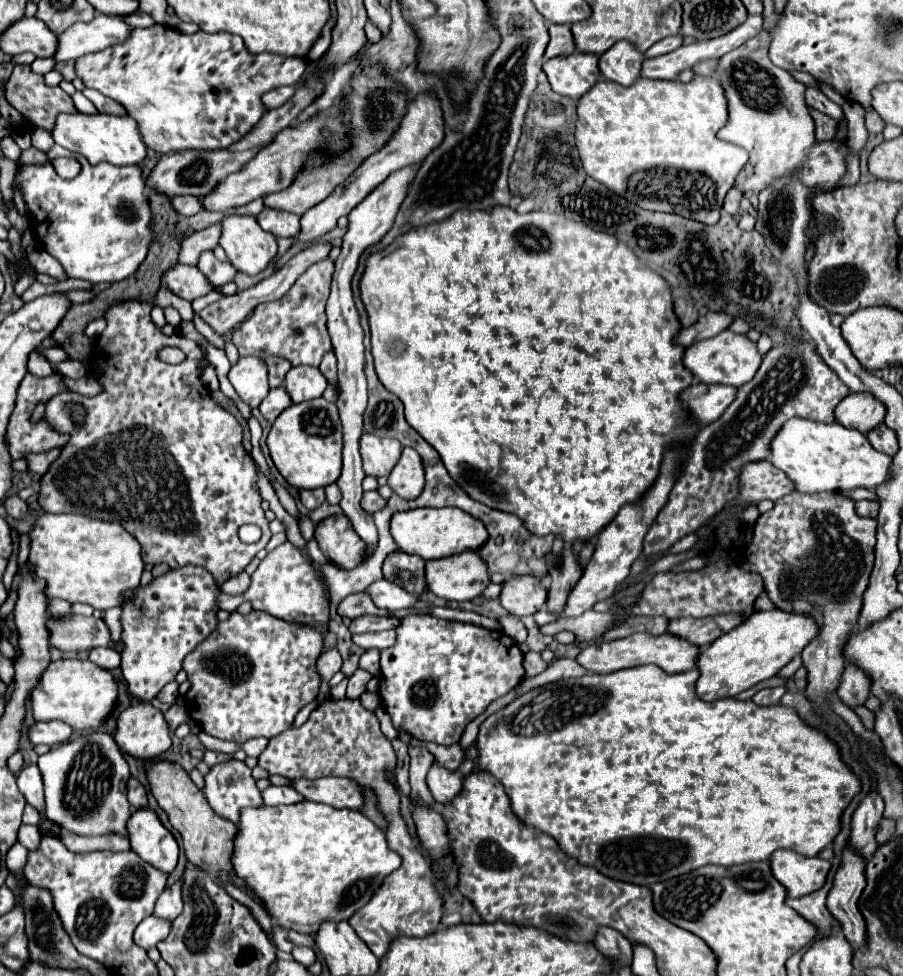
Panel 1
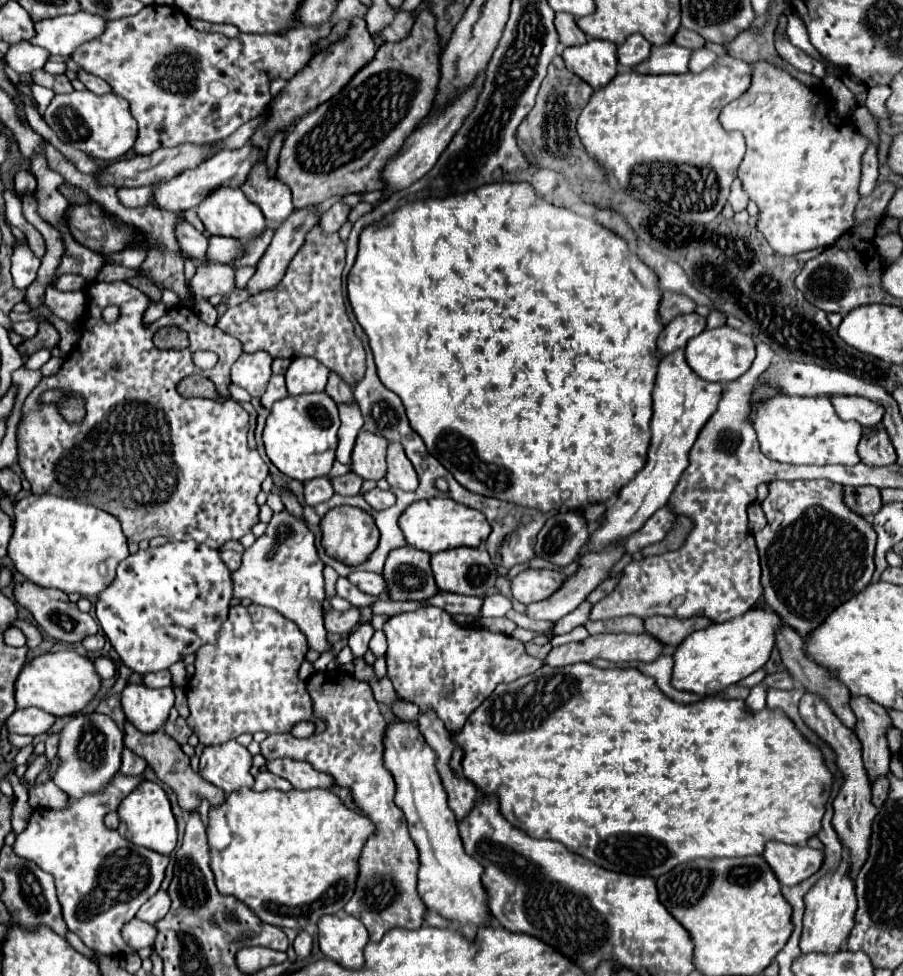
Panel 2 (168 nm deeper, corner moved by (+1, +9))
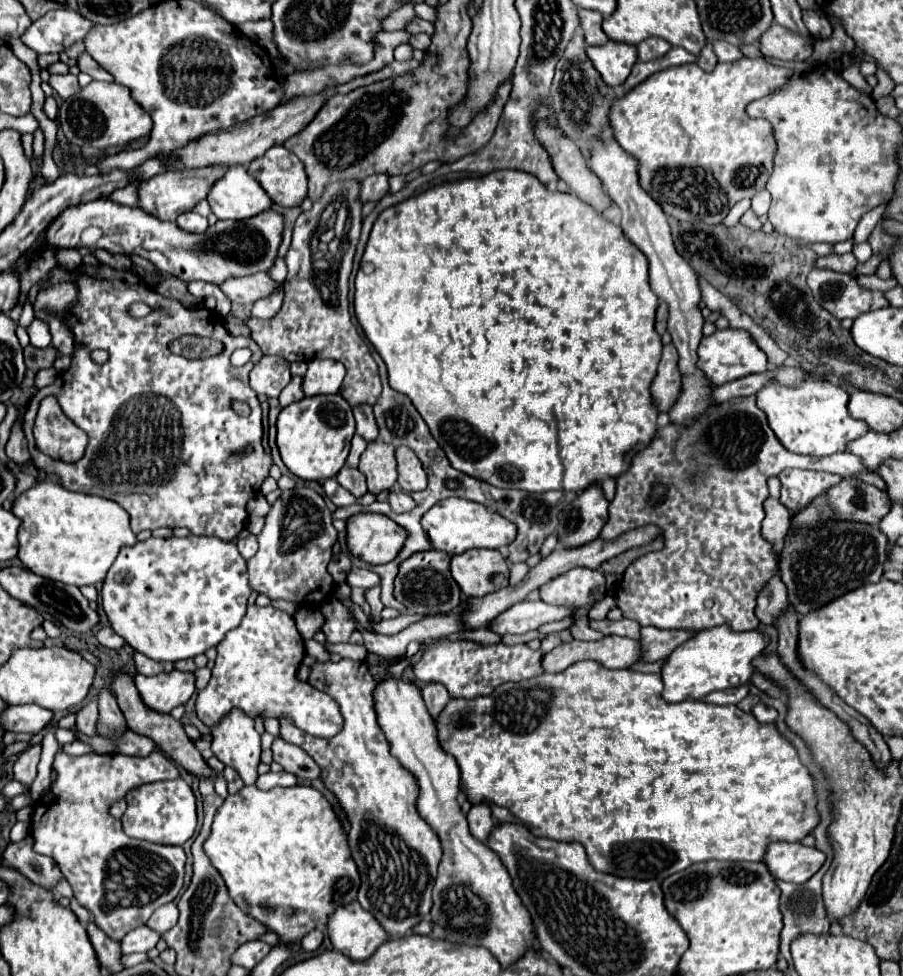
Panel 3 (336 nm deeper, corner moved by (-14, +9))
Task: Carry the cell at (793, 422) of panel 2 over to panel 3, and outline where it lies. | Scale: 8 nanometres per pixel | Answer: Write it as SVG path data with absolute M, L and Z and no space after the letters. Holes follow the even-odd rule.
M807 375L803 383L789 387L781 383L767 383L757 393L757 407L767 415L769 427L777 435L777 439L793 453L799 455L817 455L825 457L837 451L843 451L849 439L857 439L859 435L867 433L867 423L853 419L847 411L849 393L833 385L827 379L815 379L813 375Z

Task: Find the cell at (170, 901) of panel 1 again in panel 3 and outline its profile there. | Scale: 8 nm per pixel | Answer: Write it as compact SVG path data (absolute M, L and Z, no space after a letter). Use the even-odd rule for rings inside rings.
M167 903L167 905L159 907L159 911L155 911L151 915L151 919L147 921L147 927L151 927L153 931L163 935L165 931L169 931L177 923L177 917L179 917L177 905L175 903Z

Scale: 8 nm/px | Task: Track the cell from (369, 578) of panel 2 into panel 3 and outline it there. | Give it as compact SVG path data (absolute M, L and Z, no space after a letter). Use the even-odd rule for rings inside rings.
M351 567L347 573L347 585L349 587L361 587L361 589L369 589L379 585L381 579L377 573L369 571L369 569L359 569L359 567Z

